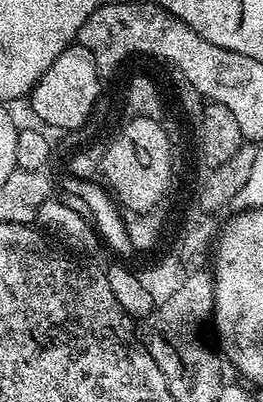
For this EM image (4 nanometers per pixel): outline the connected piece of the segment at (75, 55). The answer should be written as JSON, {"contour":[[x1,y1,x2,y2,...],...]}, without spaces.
{"contour":[[72,44,67,50,60,52,60,56,56,56,52,68,48,68,48,72,44,72,44,76,34,85,28,95,28,103,30,102,35,116,40,121,47,122,58,130,78,130,87,125,90,106,96,102,98,94,103,93,104,86,98,77,100,77,100,71,92,52,81,44]]}

